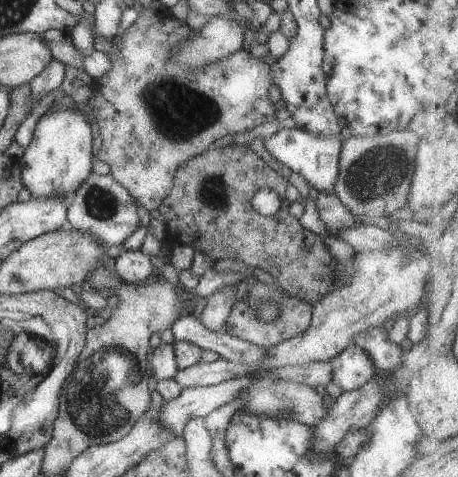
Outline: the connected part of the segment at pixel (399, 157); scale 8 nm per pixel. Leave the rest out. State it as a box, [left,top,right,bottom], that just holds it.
[332,128,418,216]

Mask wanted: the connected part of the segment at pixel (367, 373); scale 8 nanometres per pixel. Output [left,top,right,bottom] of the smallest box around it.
[330,345,374,391]

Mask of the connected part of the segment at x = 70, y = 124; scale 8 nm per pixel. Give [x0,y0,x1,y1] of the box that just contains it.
[18,110,92,198]

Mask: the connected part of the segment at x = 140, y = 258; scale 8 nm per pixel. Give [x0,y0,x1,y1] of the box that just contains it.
[113,247,151,285]

